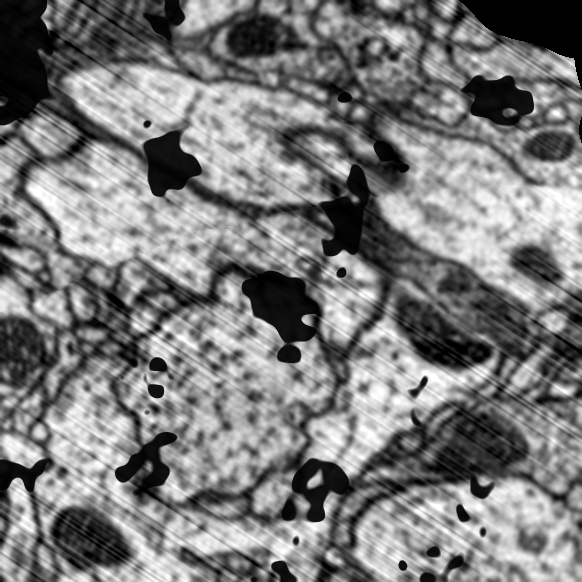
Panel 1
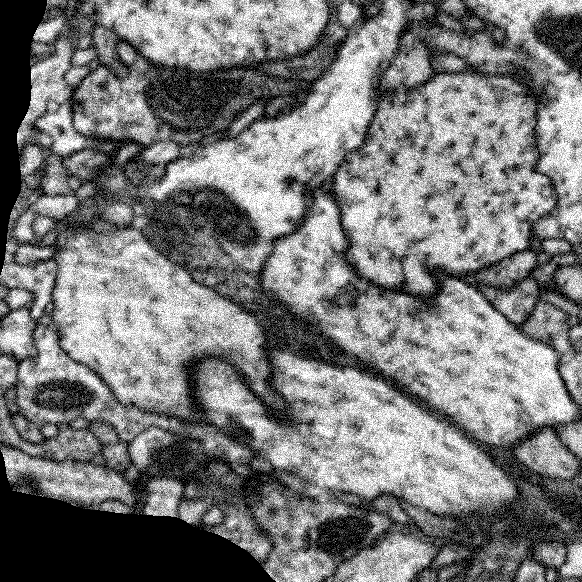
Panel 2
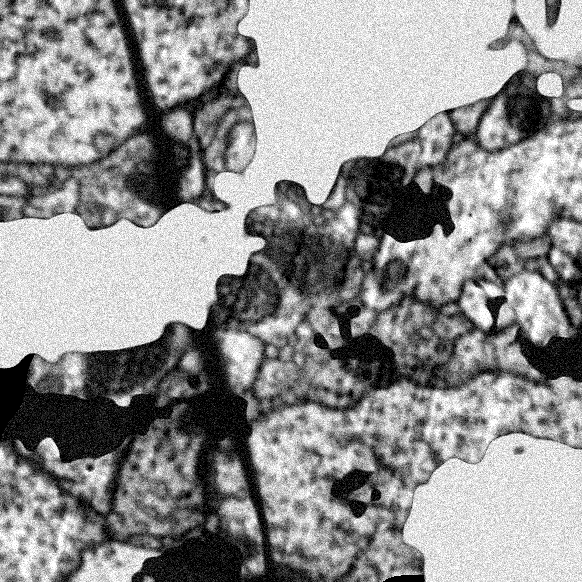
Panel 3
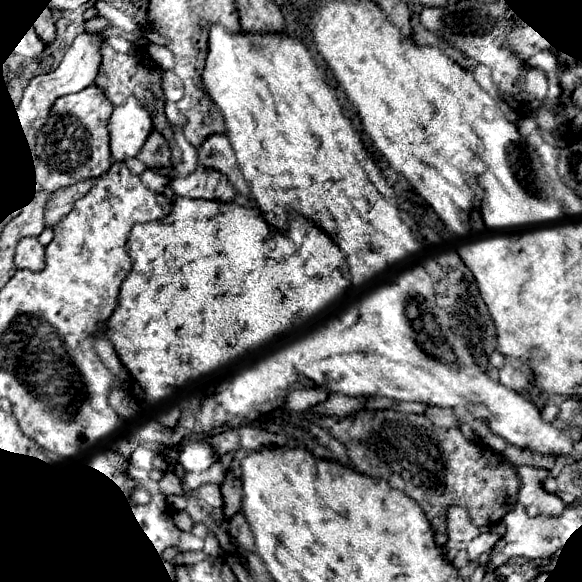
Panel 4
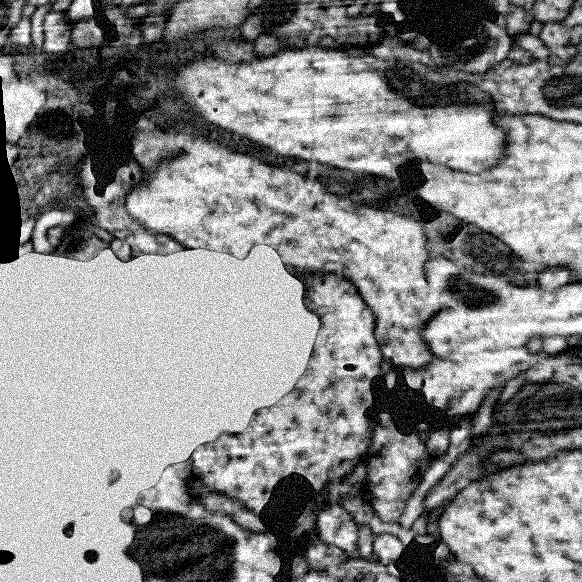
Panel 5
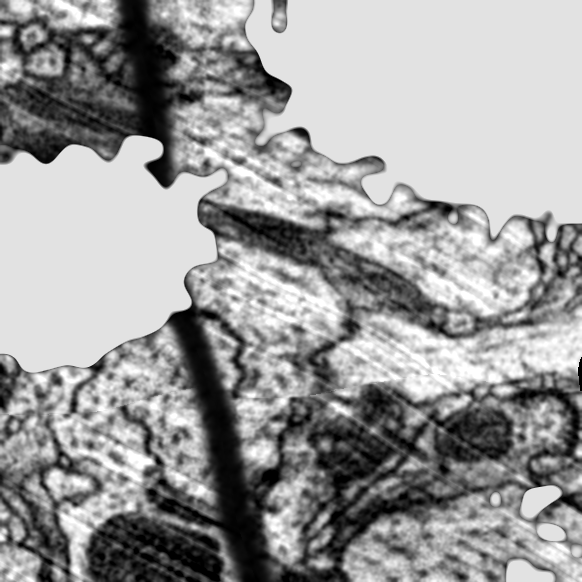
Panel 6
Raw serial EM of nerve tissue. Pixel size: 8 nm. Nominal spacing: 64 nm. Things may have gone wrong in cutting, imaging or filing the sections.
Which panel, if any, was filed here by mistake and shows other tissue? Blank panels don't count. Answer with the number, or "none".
3

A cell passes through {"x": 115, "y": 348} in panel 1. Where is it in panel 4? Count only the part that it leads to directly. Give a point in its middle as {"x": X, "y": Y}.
{"x": 154, "y": 181}

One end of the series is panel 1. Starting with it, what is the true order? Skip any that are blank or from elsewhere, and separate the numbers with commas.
1, 2, 4, 5, 6

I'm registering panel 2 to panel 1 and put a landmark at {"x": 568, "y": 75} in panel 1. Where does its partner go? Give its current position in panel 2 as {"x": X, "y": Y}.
{"x": 32, "y": 466}

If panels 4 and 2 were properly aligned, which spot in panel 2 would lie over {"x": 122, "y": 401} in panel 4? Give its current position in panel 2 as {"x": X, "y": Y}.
{"x": 495, "y": 45}

